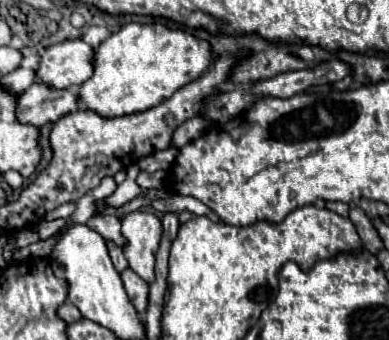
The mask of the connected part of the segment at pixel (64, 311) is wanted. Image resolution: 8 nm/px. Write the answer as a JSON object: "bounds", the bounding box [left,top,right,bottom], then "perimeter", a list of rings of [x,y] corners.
{"bounds":[58,303,82,323],"perimeter":[[[72,303],[62,305],[62,307],[58,309],[58,315],[60,315],[66,323],[76,323],[76,321],[80,321],[80,319],[82,319],[82,313],[80,313],[80,311],[78,311],[78,307],[76,307],[76,305],[72,305]]]}

